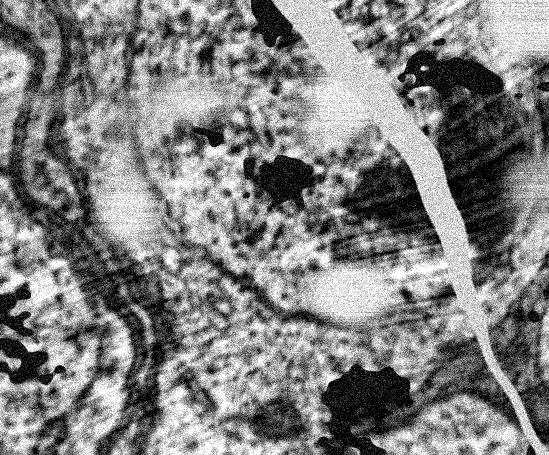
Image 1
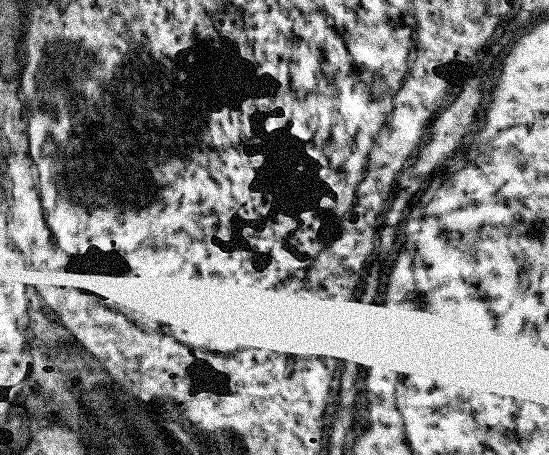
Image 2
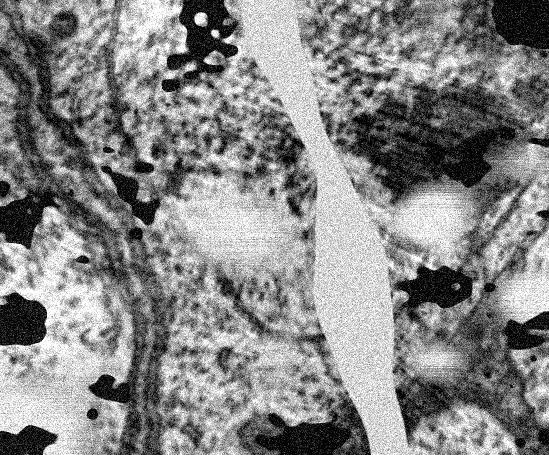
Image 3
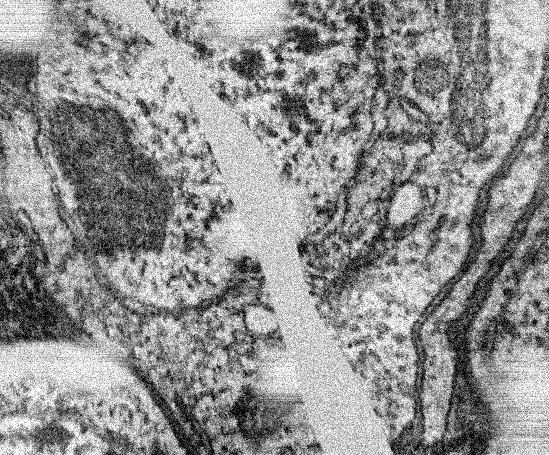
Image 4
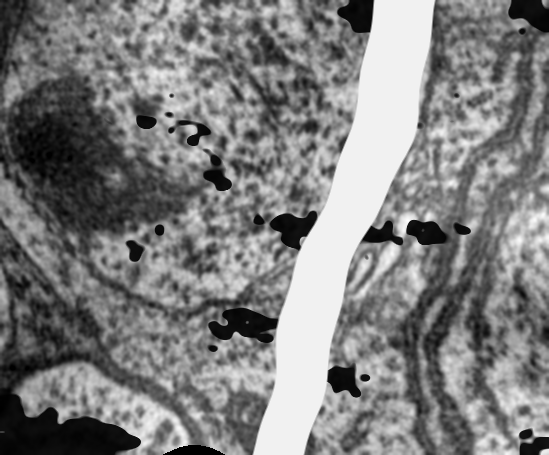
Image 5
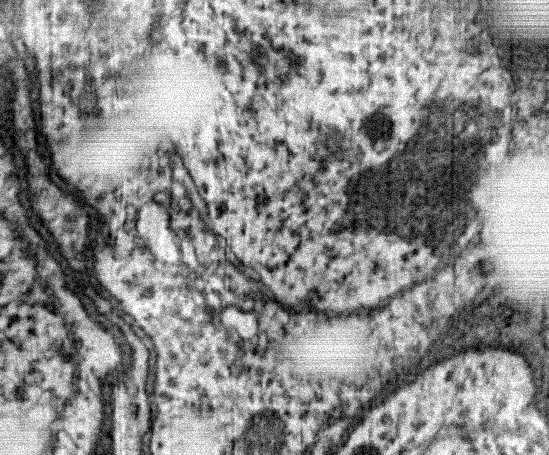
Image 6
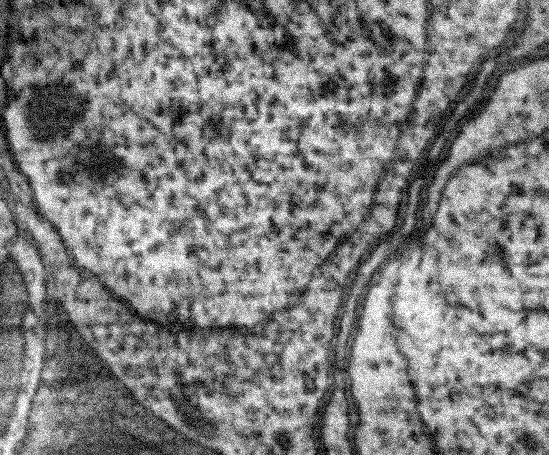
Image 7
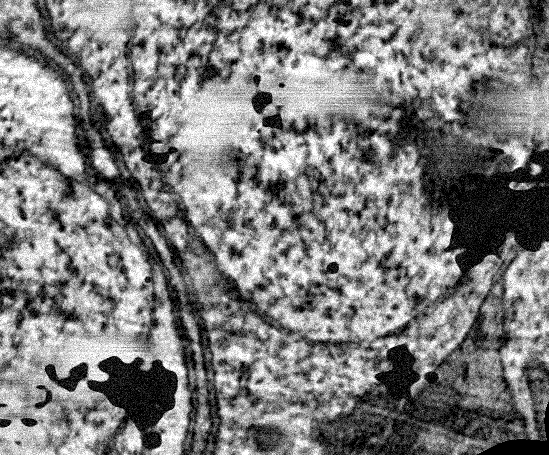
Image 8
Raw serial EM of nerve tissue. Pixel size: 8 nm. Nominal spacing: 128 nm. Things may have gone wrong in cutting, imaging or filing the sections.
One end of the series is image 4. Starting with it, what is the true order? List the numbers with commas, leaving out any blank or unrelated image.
4, 6, 5, 1, 3, 2, 8, 7

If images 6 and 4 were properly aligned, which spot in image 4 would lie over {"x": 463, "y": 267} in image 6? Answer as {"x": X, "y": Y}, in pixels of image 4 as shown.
{"x": 70, "y": 270}

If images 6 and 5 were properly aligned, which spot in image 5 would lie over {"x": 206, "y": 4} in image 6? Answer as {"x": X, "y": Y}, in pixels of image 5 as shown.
{"x": 313, "y": 18}

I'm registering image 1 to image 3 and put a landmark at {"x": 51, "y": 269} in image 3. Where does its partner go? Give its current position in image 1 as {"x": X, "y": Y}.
{"x": 59, "y": 272}

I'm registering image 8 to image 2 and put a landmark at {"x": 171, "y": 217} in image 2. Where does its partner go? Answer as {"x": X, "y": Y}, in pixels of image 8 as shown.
{"x": 398, "y": 241}

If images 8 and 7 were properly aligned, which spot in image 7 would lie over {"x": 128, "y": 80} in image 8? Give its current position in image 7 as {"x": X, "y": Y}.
{"x": 421, "y": 81}

